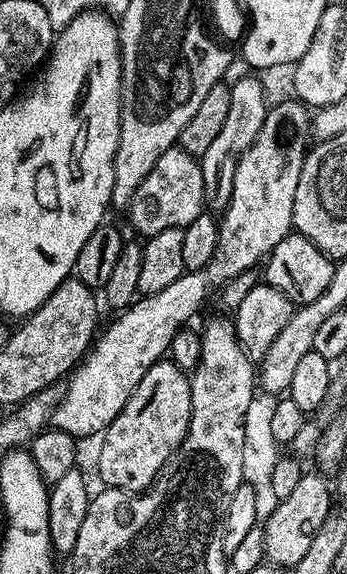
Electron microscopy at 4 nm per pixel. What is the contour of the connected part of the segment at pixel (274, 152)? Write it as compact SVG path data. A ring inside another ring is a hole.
M289 97L277 107L276 104L269 106L266 121L262 121L262 129L258 137L254 137L254 145L250 145L248 152L238 161L238 169L234 173L234 193L219 220L220 232L214 257L210 257L210 261L202 269L185 273L178 277L178 281L174 281L174 285L162 289L156 295L137 298L127 311L115 316L116 320L105 331L103 328L99 332L88 354L67 376L68 387L63 388L62 401L52 411L51 426L77 437L96 434L99 436L107 431L114 417L122 413L126 401L130 401L138 381L142 381L148 370L169 354L174 333L185 330L191 324L188 322L199 313L200 306L208 299L208 290L211 287L223 288L234 277L253 270L267 260L274 245L278 245L278 241L282 241L282 237L286 237L293 230L294 189L298 189L298 177L302 173L304 156L310 150L308 139L310 140L310 111L305 104L295 97Z

